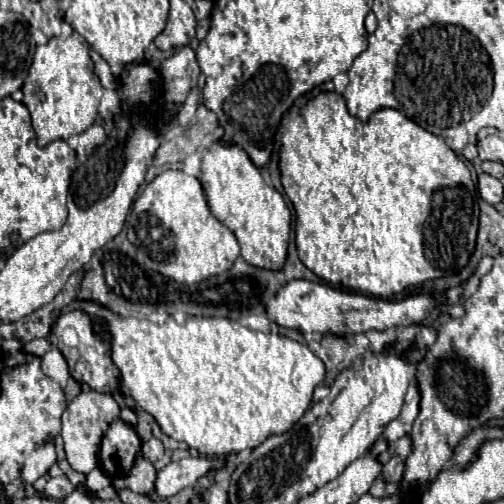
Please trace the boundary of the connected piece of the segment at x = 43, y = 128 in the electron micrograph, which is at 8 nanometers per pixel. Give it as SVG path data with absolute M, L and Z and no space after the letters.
M80 36L52 38L46 46L36 48L22 92L40 148L52 140L66 140L74 134L80 134L94 124L104 88L94 74L94 64L88 52L90 48Z

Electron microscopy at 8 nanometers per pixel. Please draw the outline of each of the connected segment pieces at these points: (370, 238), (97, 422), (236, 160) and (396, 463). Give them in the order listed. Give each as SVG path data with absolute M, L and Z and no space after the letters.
M324 92L322 96L310 100L304 106L304 118L296 118L288 132L282 136L282 152L280 152L280 168L282 168L282 186L286 196L290 198L296 218L298 218L298 228L296 228L296 244L298 244L298 256L304 262L308 270L312 270L316 276L320 276L326 282L332 282L338 288L370 294L370 296L380 296L388 298L390 294L402 292L412 286L422 287L426 280L434 278L444 278L444 276L454 276L462 268L468 266L470 256L476 250L476 238L478 238L478 216L480 216L480 196L478 196L478 186L472 180L470 170L466 164L458 158L454 150L450 150L444 142L444 138L426 132L420 128L416 122L406 118L400 110L384 108L378 110L368 122L360 122L358 118L350 116L346 108L344 96L336 92Z
M84 390L66 404L66 410L62 414L60 438L64 442L66 462L74 472L88 474L90 470L94 470L98 466L98 450L100 450L100 440L104 436L104 430L106 430L108 422L114 422L118 418L120 418L120 406L112 394Z
M216 140L204 154L200 180L210 212L236 236L242 248L242 260L256 268L280 270L288 256L292 212L282 194L264 182L262 170L254 166L238 146L224 146Z
M392 456L384 468L382 468L382 476L384 480L388 482L394 482L394 484L400 484L402 478L404 478L404 468L406 468L406 462L400 458L400 456Z

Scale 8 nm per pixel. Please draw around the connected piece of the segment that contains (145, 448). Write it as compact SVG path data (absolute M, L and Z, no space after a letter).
M150 438L142 444L142 456L148 458L150 462L156 462L162 454L164 454L164 448L162 448L162 442L158 438Z

